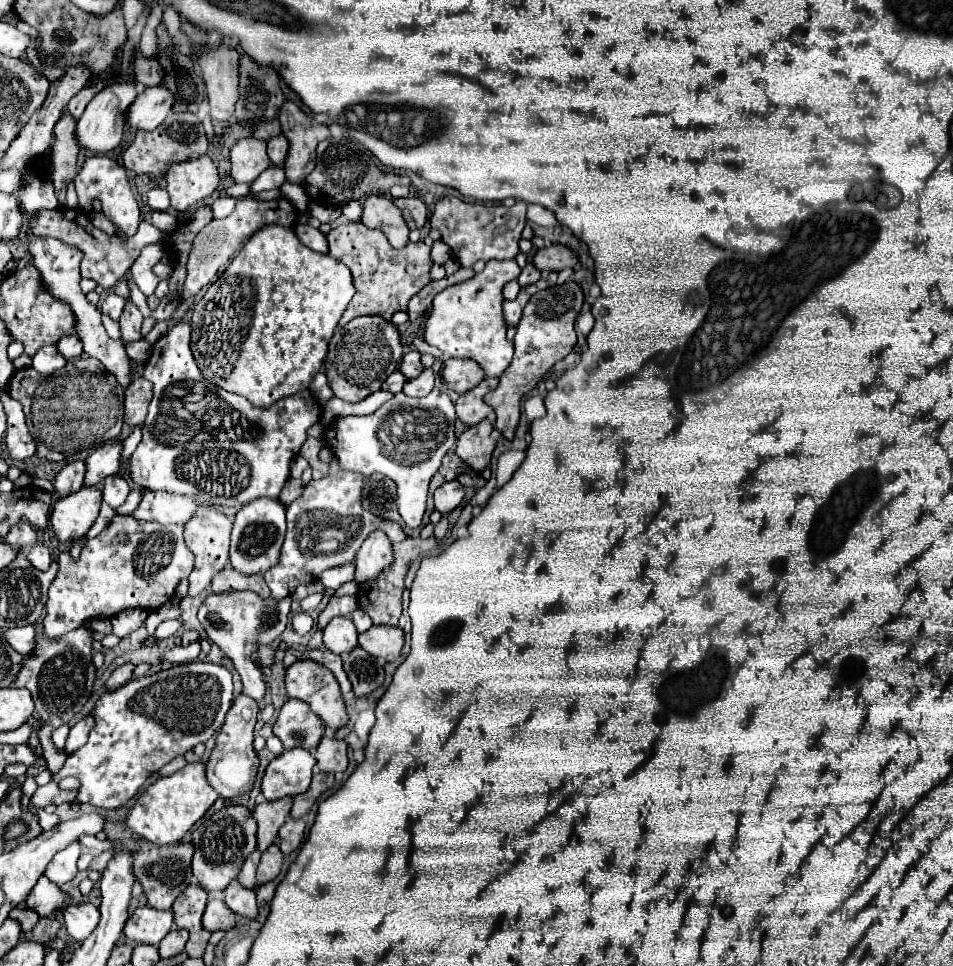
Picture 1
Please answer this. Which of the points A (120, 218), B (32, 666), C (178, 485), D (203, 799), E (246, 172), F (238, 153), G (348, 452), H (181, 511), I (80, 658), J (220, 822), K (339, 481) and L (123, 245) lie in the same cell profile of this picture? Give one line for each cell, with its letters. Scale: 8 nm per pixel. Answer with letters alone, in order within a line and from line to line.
A
B I
C
D
E F
G
H
J
K
L

